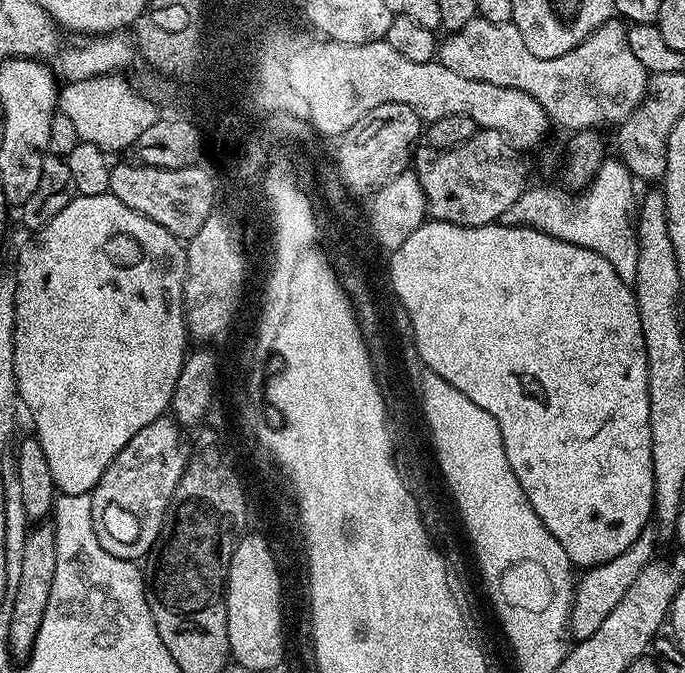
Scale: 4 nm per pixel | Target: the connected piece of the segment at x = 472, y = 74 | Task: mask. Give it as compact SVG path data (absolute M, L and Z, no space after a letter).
M479 18L466 22L457 32L447 33L438 44L438 62L446 66L446 70L454 70L454 74L462 74L462 78L474 78L478 82L490 82L493 86L510 86L514 90L522 90L542 106L553 125L561 124L571 130L596 130L599 124L619 126L640 103L648 90L650 73L638 62L637 55L627 44L628 28L620 18L608 20L598 26L596 32L588 37L574 50L562 54L558 58L538 58L538 54L530 54L526 50L526 42L522 42L522 34L513 24L502 22L486 22Z

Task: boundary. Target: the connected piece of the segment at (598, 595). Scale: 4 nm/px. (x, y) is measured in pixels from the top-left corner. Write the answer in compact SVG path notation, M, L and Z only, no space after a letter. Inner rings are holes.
M652 526L644 528L638 539L622 555L610 562L587 569L581 580L579 577L570 605L572 611L570 632L576 640L590 638L590 634L594 634L594 630L598 630L598 626L602 626L602 622L610 615L610 610L614 610L614 606L622 602L622 597L625 596L626 590L630 590L634 578L638 578L638 574L642 574L644 567L651 564L657 555L656 540L658 541L657 529Z

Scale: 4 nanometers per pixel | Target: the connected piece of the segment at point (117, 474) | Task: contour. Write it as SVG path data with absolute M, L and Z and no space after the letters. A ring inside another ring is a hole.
M168 414L159 416L150 426L142 426L142 430L118 450L118 458L106 466L106 474L102 474L92 489L94 530L106 554L114 554L119 560L140 562L156 547L164 515L184 473L186 451L180 441L180 432L181 425Z

